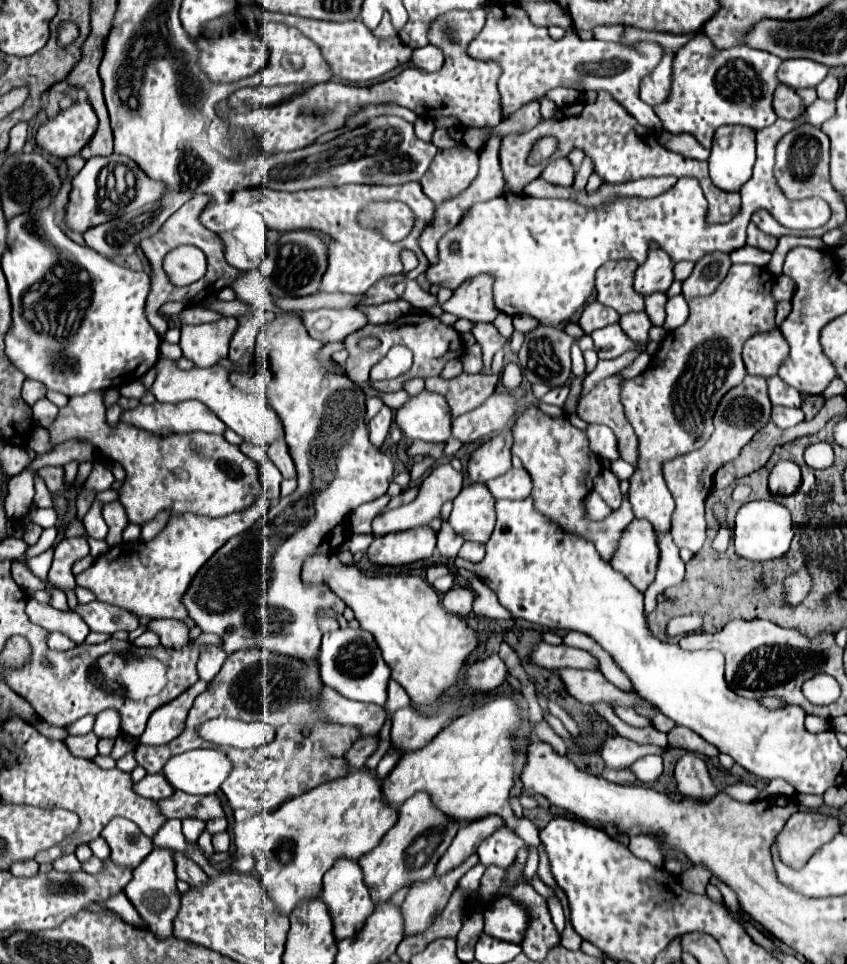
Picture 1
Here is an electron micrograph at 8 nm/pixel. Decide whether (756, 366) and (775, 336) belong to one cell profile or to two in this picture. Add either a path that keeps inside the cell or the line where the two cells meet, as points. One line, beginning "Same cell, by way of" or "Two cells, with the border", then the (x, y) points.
Same cell, by way of (759, 354)

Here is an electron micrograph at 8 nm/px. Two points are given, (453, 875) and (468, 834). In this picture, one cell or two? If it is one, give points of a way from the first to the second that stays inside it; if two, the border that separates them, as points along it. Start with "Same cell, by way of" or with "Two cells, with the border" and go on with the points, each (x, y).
Two cells, with the border (434, 875), (440, 875), (442, 873), (449, 872), (449, 870), (456, 868), (456, 865), (463, 863), (469, 856), (477, 853)

